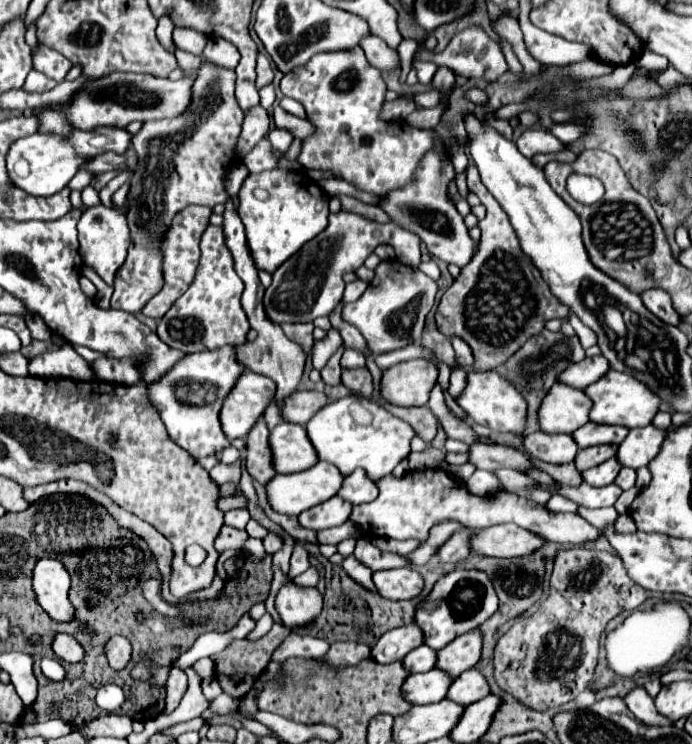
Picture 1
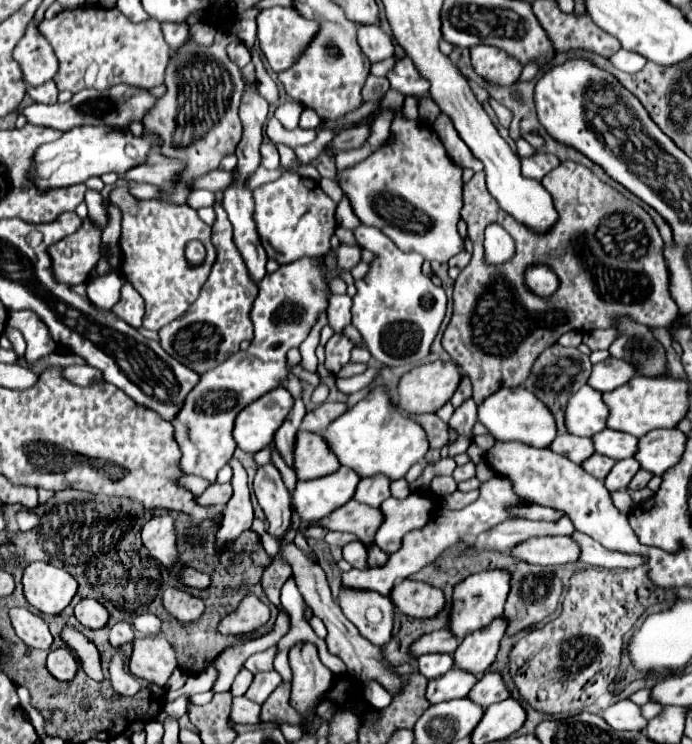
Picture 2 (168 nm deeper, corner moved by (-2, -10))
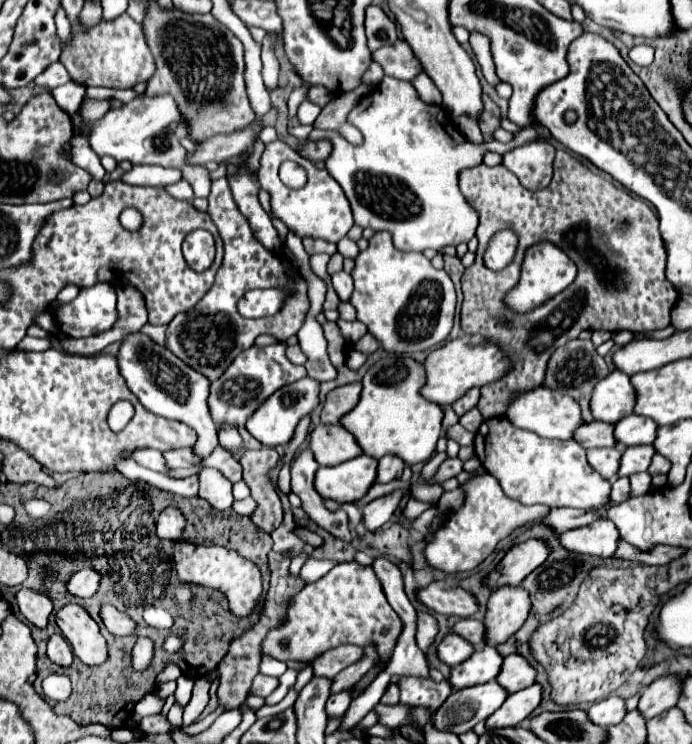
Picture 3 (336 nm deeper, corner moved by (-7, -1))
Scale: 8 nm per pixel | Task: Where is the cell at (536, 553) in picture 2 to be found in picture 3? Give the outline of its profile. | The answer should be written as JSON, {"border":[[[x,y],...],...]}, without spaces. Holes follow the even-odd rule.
{"border":[[[610,519],[594,521],[592,525],[572,529],[560,535],[560,543],[576,553],[596,555],[596,557],[612,557],[616,551],[616,545],[620,541],[620,533],[616,525],[612,525]]]}

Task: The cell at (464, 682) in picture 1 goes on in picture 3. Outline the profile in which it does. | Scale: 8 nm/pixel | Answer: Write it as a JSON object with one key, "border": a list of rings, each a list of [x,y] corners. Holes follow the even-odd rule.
{"border":[[[512,653],[504,657],[504,665],[496,681],[508,691],[516,693],[520,689],[526,689],[536,683],[536,669],[518,653]]]}

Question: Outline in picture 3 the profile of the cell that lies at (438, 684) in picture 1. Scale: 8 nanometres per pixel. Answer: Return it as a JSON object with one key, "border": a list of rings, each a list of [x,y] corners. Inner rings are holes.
{"border":[[[484,645],[480,651],[474,651],[470,659],[452,667],[448,681],[454,689],[488,683],[494,677],[498,677],[500,665],[502,665],[502,655],[498,653],[496,645]]]}

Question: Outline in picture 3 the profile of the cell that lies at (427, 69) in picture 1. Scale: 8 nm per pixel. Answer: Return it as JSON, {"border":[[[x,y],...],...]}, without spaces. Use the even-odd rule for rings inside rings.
{"border":[[[400,39],[392,45],[374,51],[372,61],[384,69],[384,75],[404,81],[412,81],[422,71],[422,65],[414,51],[410,49],[410,45]]]}

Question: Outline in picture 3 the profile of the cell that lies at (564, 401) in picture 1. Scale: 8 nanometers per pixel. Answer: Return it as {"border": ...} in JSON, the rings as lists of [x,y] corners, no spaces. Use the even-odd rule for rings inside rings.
{"border":[[[622,371],[610,373],[602,379],[592,393],[592,413],[596,419],[616,423],[628,417],[636,405],[636,391],[632,389],[630,377]]]}

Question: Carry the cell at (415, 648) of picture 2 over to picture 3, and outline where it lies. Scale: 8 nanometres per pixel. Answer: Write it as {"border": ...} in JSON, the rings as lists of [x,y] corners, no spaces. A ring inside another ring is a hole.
{"border":[[[460,619],[454,629],[454,633],[462,635],[464,639],[468,639],[476,649],[480,649],[484,643],[486,643],[486,627],[482,621],[476,621],[476,619]]]}

